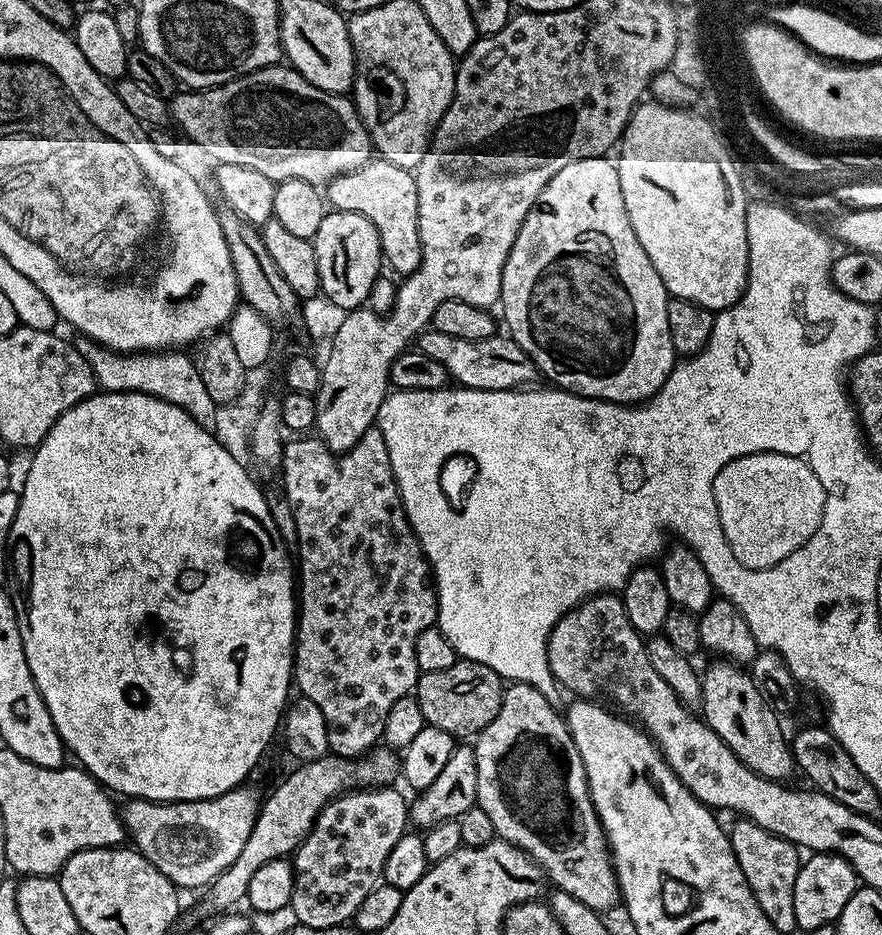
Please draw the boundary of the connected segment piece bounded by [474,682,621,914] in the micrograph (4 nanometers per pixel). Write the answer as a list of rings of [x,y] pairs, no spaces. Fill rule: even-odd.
[[[512,682],[505,687],[502,706],[498,714],[494,714],[494,722],[483,728],[474,740],[478,762],[476,804],[486,810],[497,837],[526,853],[544,871],[545,877],[556,883],[559,891],[604,914],[607,908],[621,903],[620,887],[612,869],[612,854],[608,851],[604,827],[596,817],[582,758],[568,732],[565,717],[556,713],[552,703],[549,697],[529,684]]]

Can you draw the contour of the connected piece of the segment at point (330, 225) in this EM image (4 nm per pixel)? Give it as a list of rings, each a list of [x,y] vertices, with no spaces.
[[[325,211],[322,226],[314,237],[318,274],[322,295],[347,310],[355,310],[365,303],[374,286],[376,277],[382,272],[380,239],[378,230],[362,214],[353,212]]]

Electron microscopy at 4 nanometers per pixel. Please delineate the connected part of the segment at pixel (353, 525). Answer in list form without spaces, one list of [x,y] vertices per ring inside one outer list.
[[[374,426],[366,430],[366,434],[358,438],[358,442],[350,451],[339,454],[331,452],[318,438],[289,439],[284,445],[283,472],[283,497],[288,500],[290,510],[293,511],[294,522],[297,523],[297,546],[299,548],[294,684],[297,689],[300,687],[299,695],[310,698],[310,702],[314,702],[318,710],[322,710],[322,718],[326,718],[329,753],[334,756],[359,758],[377,747],[378,741],[384,734],[386,714],[390,714],[390,706],[394,706],[398,698],[409,695],[415,689],[417,679],[421,675],[418,662],[414,658],[414,642],[418,642],[418,634],[422,634],[422,630],[433,627],[437,623],[436,615],[440,609],[436,601],[432,568],[424,556],[420,539],[414,534],[404,513],[404,503],[400,500],[400,487],[396,485],[394,470],[390,466],[390,450],[386,450],[386,438],[382,438],[379,428]]]

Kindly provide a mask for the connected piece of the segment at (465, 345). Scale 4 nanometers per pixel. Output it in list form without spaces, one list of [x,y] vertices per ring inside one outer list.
[[[428,330],[419,337],[418,348],[435,362],[440,362],[448,371],[449,377],[461,388],[482,390],[523,388],[531,385],[535,381],[532,379],[537,379],[538,376],[536,363],[504,334],[497,334],[485,340],[467,340]]]

